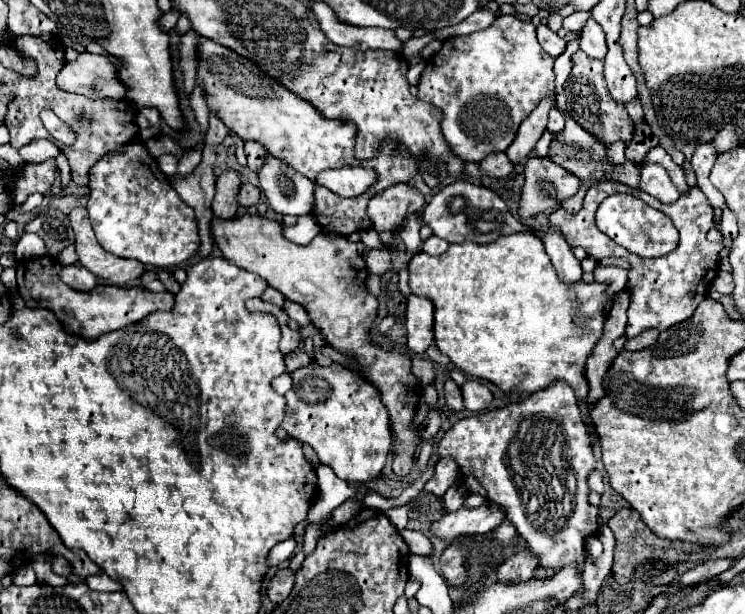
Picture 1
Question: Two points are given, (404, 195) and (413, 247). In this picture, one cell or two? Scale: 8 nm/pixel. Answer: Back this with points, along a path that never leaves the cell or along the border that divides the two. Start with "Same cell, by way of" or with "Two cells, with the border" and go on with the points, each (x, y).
Two cells, with the border (398, 231), (400, 231), (403, 222), (408, 217), (410, 217), (411, 214), (419, 214)

